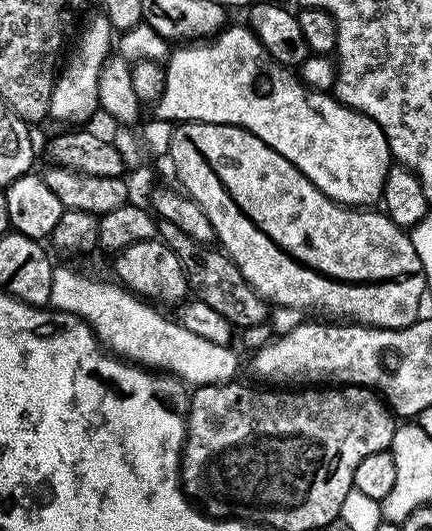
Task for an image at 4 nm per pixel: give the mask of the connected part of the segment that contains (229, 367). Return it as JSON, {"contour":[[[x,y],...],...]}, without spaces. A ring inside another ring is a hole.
{"contour":[[[58,265],[53,271],[51,280],[51,300],[49,306],[54,310],[62,310],[81,318],[93,329],[101,345],[108,348],[116,357],[124,358],[142,368],[152,368],[157,372],[168,372],[174,378],[180,378],[190,387],[216,386],[219,382],[232,382],[238,377],[237,354],[232,345],[211,344],[211,340],[203,340],[203,336],[195,336],[195,332],[187,332],[180,322],[172,317],[164,318],[156,305],[142,300],[121,284],[112,281],[100,282],[97,278],[88,278],[85,274],[76,274],[67,267]]]}

